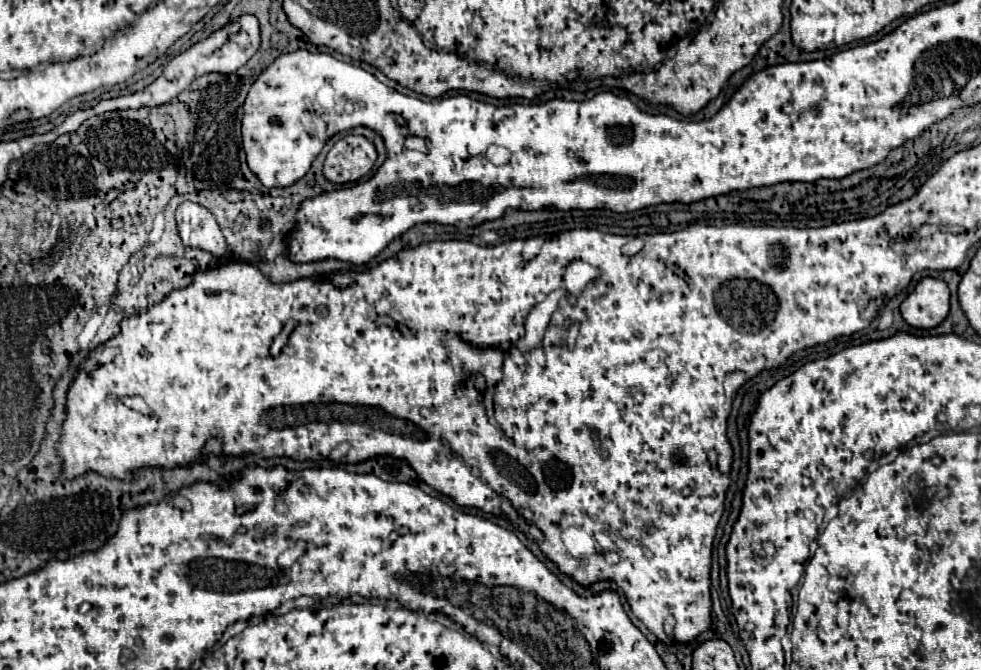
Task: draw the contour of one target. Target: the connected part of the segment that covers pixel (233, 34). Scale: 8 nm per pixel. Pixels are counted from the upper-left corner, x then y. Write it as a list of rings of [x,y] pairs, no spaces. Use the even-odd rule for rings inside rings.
[[[242,14],[238,20],[228,22],[220,30],[212,32],[208,38],[196,42],[194,46],[190,46],[182,54],[174,56],[172,62],[160,74],[160,78],[144,88],[144,92],[150,96],[148,106],[160,106],[160,104],[174,100],[182,90],[186,90],[190,86],[192,80],[208,74],[208,72],[220,72],[220,74],[236,72],[240,66],[244,66],[254,56],[258,46],[260,46],[258,18],[252,14]]]

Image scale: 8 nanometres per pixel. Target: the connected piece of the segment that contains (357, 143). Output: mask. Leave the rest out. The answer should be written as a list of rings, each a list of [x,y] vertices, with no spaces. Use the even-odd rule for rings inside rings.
[[[346,136],[338,140],[324,162],[324,176],[334,184],[356,182],[376,162],[376,148],[364,136]]]

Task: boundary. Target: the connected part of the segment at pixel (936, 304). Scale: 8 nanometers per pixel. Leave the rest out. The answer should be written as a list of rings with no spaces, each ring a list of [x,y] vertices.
[[[924,278],[900,304],[900,314],[914,328],[936,328],[950,310],[950,290],[944,280]]]

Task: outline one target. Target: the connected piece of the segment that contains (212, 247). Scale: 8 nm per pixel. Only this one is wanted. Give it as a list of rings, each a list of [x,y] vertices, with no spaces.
[[[182,202],[176,208],[176,224],[182,242],[190,248],[204,248],[216,256],[226,256],[226,240],[214,216],[200,204]]]

